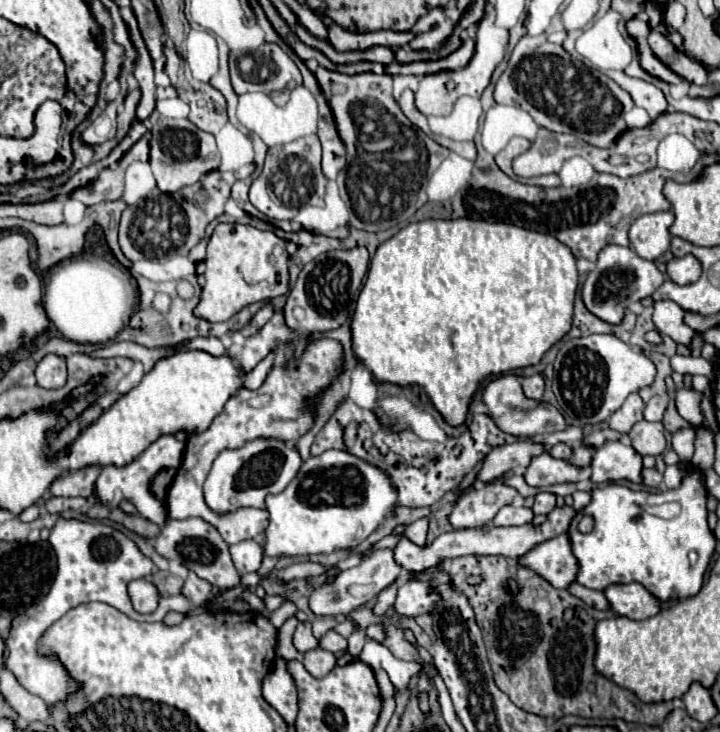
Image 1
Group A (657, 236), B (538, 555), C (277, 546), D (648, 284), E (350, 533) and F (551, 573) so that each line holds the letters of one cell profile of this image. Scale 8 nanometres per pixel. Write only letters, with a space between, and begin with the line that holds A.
A
B F
C E
D

